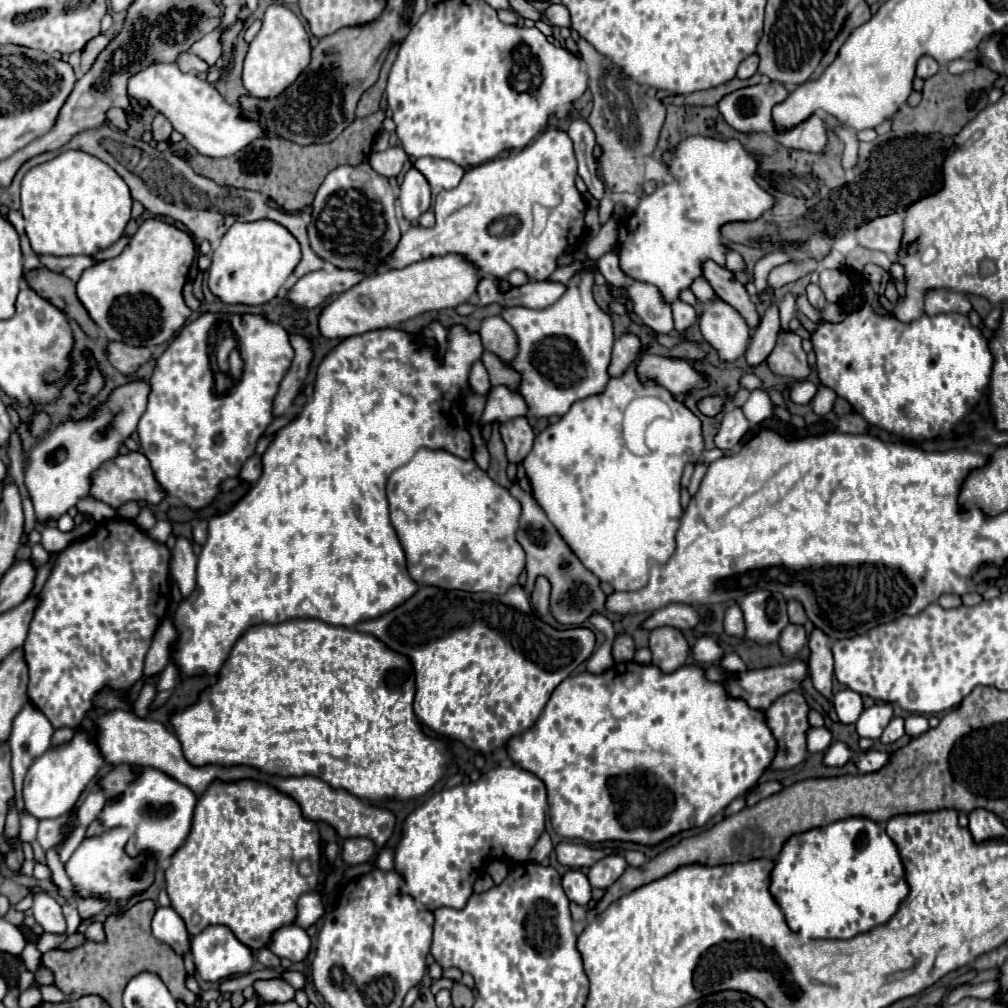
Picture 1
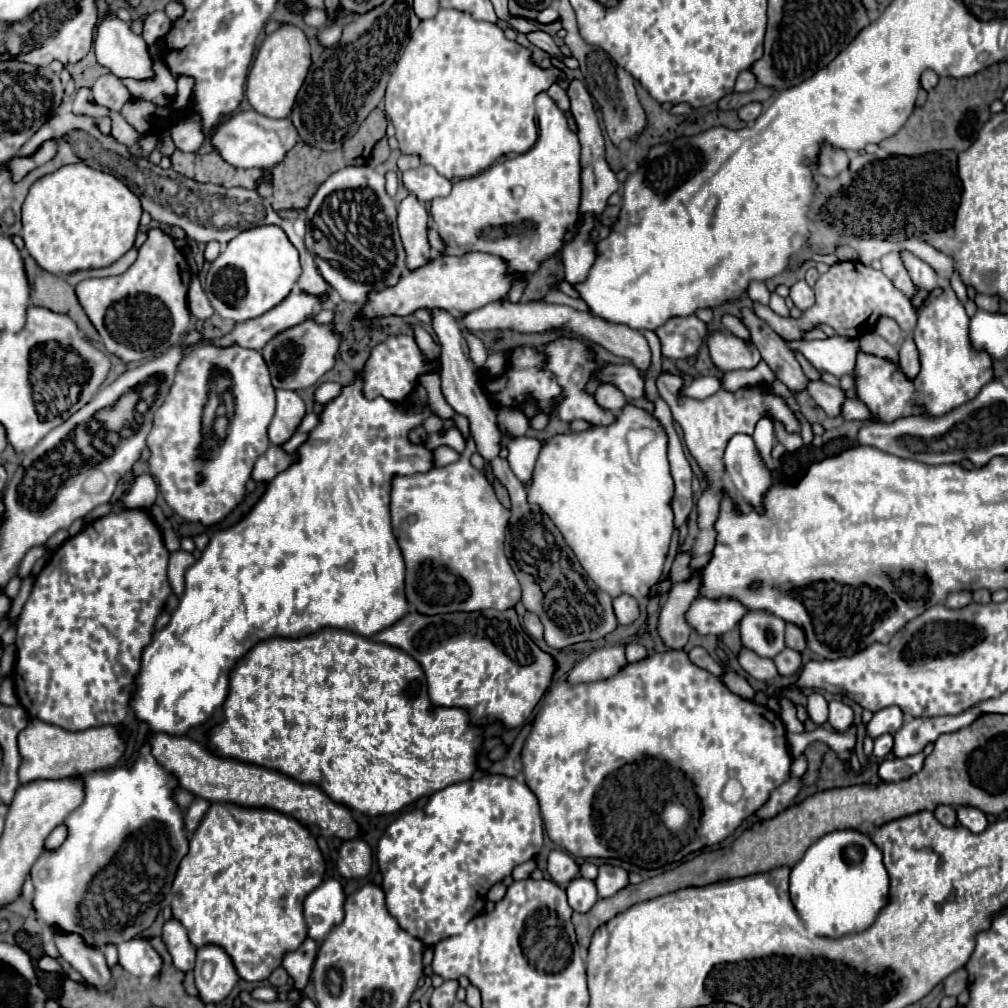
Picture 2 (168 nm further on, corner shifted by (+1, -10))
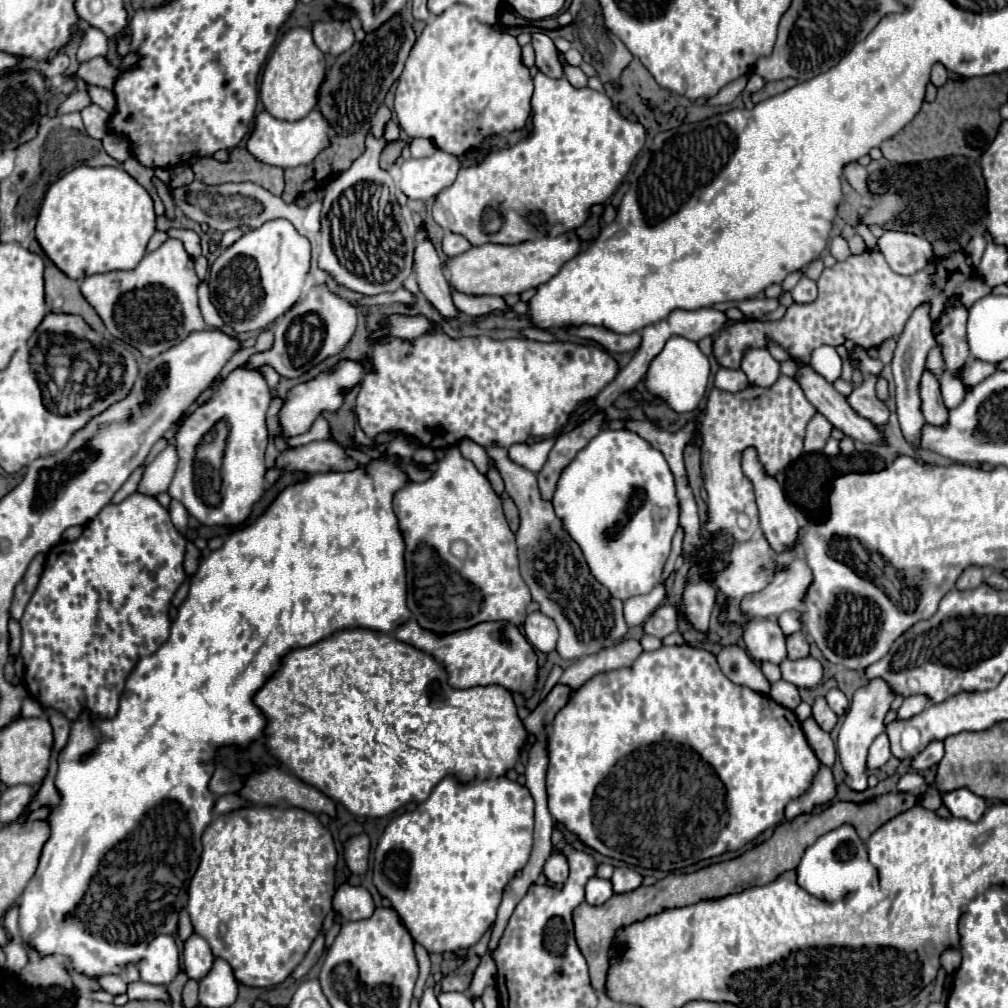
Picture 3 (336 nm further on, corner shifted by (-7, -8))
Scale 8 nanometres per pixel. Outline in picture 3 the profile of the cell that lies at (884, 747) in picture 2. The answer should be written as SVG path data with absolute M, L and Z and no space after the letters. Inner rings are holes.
M880 733L868 751L868 769L880 769L890 759L890 741L886 733Z

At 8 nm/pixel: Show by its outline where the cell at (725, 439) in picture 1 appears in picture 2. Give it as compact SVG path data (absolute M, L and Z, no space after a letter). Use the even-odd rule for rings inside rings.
M734 435L724 453L726 473L732 479L738 495L748 507L762 513L764 495L772 487L772 475L766 469L750 435Z

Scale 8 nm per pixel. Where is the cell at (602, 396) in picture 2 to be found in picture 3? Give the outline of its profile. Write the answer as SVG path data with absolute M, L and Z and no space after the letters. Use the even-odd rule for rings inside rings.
M604 411L592 413L588 419L584 419L580 425L576 425L570 431L564 431L556 437L556 443L548 455L546 465L538 473L538 485L544 499L550 499L554 493L554 485L562 473L562 469L574 459L574 453L582 449L592 437L596 437L602 431L602 423L606 419Z

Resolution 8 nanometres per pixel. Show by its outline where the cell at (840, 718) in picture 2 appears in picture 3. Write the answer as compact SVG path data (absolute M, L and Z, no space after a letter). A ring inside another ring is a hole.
M830 689L828 695L826 695L826 701L830 705L830 709L838 715L838 717L844 717L846 709L848 709L848 699L846 695L840 691L840 689Z

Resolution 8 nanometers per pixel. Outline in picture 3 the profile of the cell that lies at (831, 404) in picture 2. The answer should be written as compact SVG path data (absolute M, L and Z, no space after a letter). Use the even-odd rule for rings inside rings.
M874 375L864 379L862 385L854 387L854 391L846 397L846 401L860 417L872 421L874 425L888 421L890 411L886 409L886 405L876 395L876 377Z

